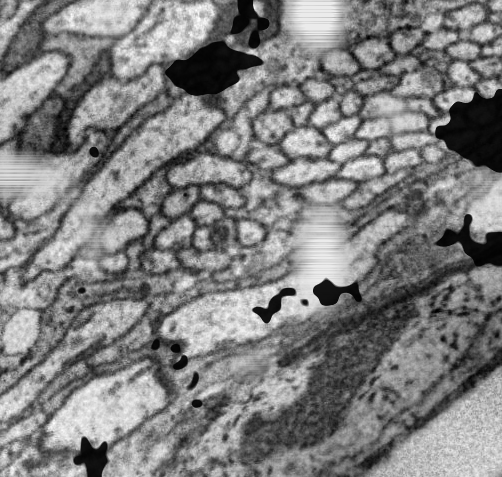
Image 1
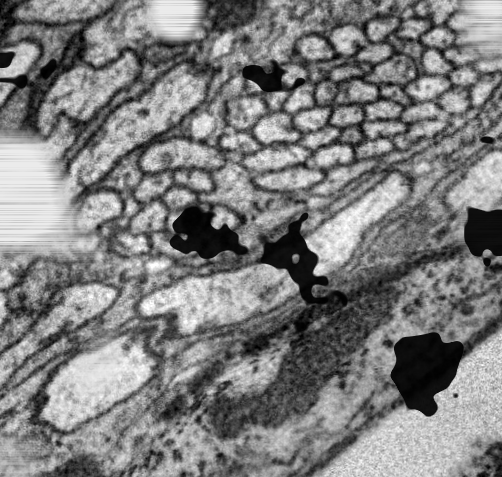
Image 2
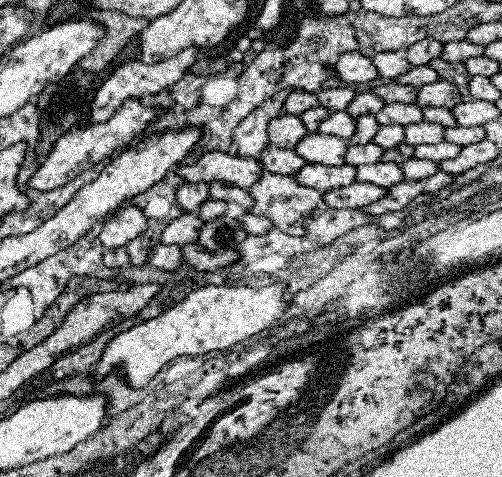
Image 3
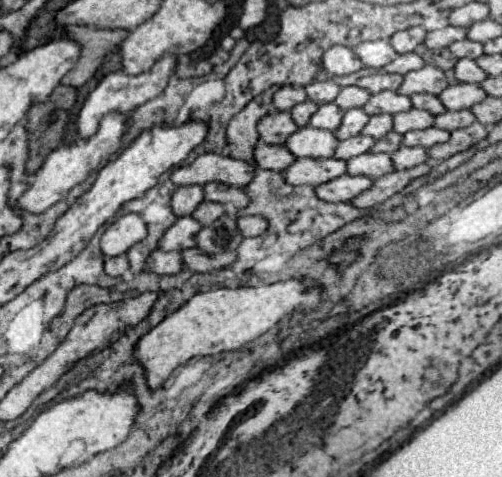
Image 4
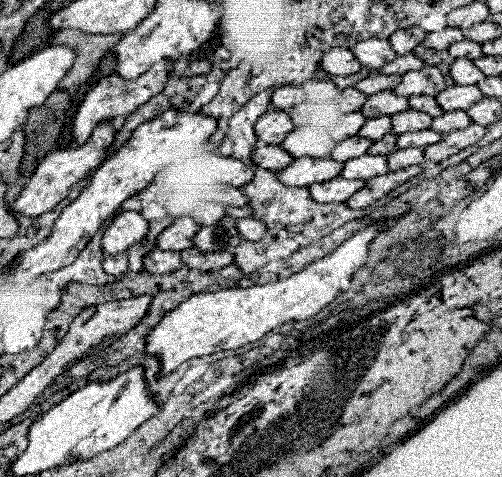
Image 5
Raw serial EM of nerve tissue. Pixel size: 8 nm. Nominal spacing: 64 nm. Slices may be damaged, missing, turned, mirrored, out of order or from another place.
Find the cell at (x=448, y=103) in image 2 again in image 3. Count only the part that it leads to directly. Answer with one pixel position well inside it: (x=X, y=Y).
(x=501, y=131)

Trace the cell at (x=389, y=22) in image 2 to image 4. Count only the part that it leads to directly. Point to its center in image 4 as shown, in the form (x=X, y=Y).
(x=404, y=41)

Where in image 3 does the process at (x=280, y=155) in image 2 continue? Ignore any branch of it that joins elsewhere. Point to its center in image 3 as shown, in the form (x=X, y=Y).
(x=323, y=179)

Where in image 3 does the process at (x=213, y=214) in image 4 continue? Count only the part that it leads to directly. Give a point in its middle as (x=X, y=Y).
(x=212, y=210)

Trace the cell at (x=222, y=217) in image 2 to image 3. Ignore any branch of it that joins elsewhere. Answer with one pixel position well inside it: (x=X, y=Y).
(x=253, y=225)

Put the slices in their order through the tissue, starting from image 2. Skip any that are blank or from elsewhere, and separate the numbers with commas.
2, 1, 5, 4, 3

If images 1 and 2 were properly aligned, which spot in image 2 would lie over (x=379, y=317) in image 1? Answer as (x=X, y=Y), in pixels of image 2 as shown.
(x=352, y=303)

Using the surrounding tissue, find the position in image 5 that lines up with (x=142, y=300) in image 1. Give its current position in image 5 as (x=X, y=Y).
(x=142, y=300)

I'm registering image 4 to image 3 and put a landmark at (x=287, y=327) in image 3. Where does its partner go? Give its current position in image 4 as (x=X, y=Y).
(x=294, y=323)

